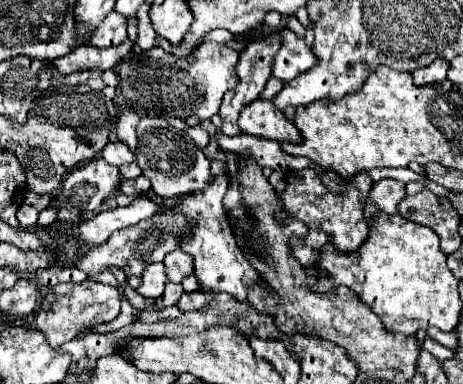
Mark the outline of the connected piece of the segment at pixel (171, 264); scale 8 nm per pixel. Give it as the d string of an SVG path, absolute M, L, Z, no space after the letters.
M172 250L170 254L166 254L164 266L166 266L168 280L172 280L172 282L182 282L186 276L190 276L194 272L192 258L188 254L184 254L182 250Z

